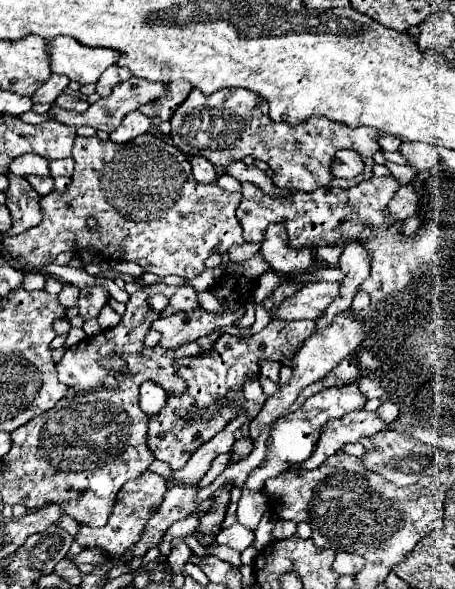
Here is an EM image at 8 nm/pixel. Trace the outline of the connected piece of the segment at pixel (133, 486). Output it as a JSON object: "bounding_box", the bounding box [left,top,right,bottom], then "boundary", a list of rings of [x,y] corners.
{"bounding_box":[78,470,166,556],"boundary":[[[146,470],[136,480],[130,480],[130,482],[126,482],[122,486],[122,490],[120,490],[120,494],[116,498],[116,506],[114,506],[114,510],[110,514],[108,524],[104,528],[88,528],[88,526],[82,526],[80,528],[80,534],[78,534],[78,542],[84,548],[98,546],[106,554],[110,554],[110,556],[122,556],[132,544],[136,544],[140,540],[140,534],[142,534],[148,518],[160,506],[164,492],[166,492],[164,478],[158,476],[158,474],[154,474],[154,472],[150,472],[150,470]]]}

